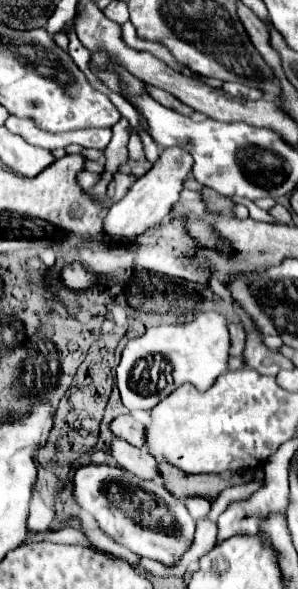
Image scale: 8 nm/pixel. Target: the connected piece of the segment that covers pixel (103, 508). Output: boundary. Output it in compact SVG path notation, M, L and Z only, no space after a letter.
M85 465L75 473L75 501L89 511L101 531L141 557L155 559L167 567L175 565L189 549L195 533L185 503L173 497L161 483L143 481L121 467Z

